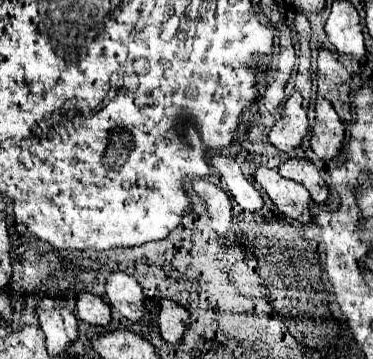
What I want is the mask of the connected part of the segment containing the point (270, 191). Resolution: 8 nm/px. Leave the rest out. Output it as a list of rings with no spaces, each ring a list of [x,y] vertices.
[[[259,167],[255,171],[255,183],[269,195],[269,199],[285,217],[291,217],[299,223],[313,223],[313,199],[309,191],[305,191],[305,187],[281,177],[277,169],[267,167]]]

